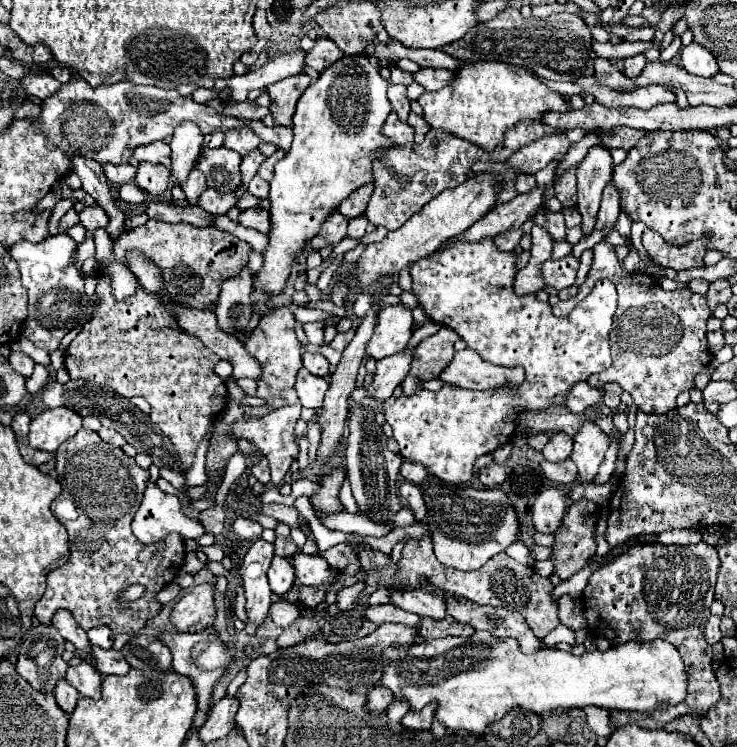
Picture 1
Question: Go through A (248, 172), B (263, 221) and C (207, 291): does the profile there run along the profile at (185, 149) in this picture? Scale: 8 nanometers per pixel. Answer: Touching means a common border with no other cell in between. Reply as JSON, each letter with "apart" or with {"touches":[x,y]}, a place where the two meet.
{"A":"apart","B":"apart","C":"apart"}

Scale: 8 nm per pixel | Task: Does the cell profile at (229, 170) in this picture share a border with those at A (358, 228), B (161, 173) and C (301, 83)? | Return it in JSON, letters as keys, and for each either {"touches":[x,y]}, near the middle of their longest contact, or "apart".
{"A":"apart","B":"apart","C":"apart"}

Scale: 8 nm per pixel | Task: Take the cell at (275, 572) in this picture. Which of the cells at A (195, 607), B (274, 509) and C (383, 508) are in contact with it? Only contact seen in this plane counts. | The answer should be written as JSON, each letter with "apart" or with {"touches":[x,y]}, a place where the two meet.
{"A":"apart","B":"apart","C":"apart"}

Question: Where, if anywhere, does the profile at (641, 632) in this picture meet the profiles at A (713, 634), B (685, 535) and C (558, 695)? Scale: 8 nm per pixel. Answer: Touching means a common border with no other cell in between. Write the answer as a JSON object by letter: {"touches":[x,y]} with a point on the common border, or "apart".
{"A":{"touches":[704,631]},"B":{"touches":[678,545]},"C":{"touches":[683,662]}}

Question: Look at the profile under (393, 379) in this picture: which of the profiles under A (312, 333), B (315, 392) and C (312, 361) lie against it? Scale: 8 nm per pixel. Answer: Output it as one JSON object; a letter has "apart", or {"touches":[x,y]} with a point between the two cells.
{"A":"apart","B":"apart","C":"apart"}

